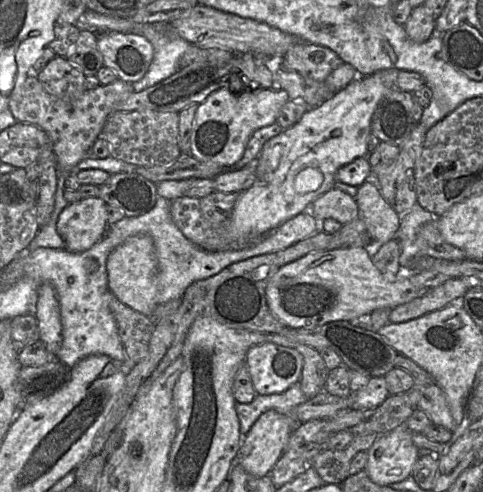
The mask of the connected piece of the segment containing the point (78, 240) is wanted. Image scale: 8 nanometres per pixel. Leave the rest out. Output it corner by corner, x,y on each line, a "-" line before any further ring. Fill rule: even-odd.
99,197
69,203
60,213
56,230
66,250
84,252
98,243
107,233
106,204

